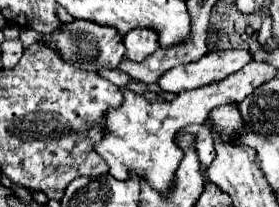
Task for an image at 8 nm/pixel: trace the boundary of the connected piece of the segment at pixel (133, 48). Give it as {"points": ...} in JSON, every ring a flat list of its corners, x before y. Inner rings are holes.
{"points":[[138,28,124,36,124,46,126,46,126,56,132,62,142,62,158,48,158,36,148,28]]}

